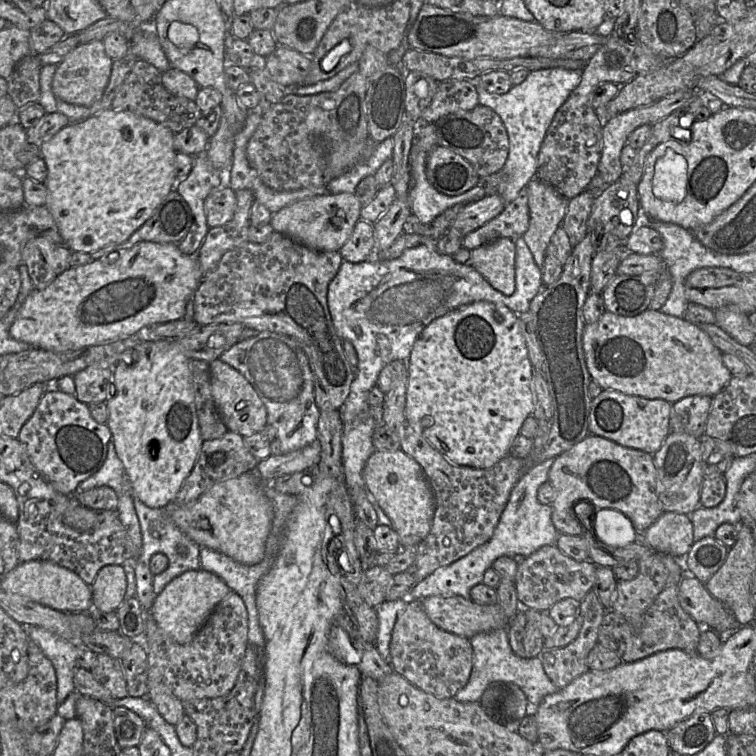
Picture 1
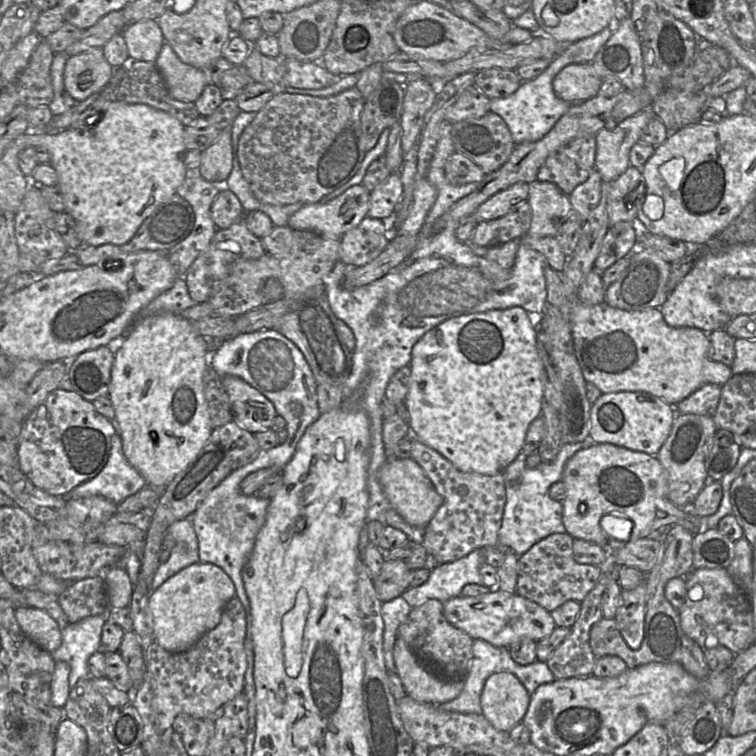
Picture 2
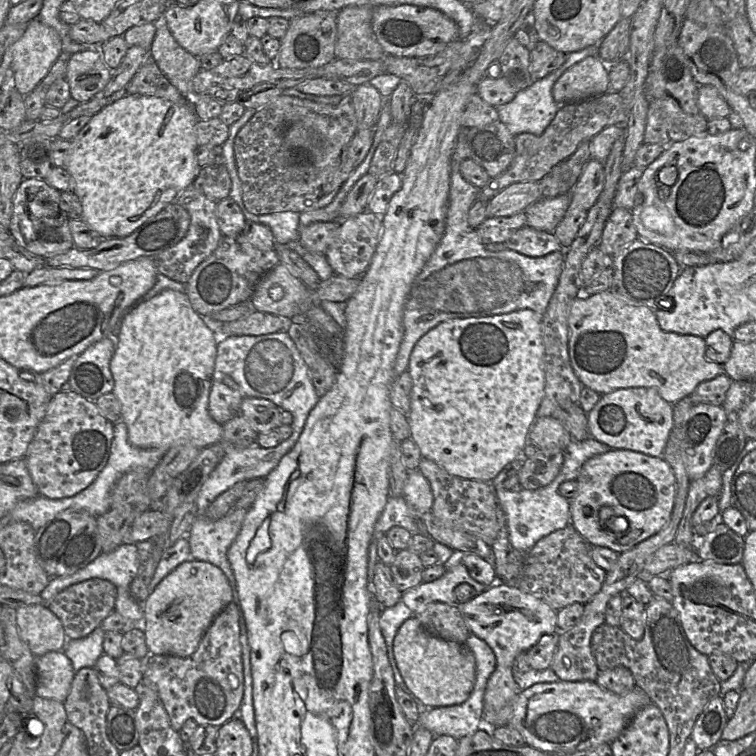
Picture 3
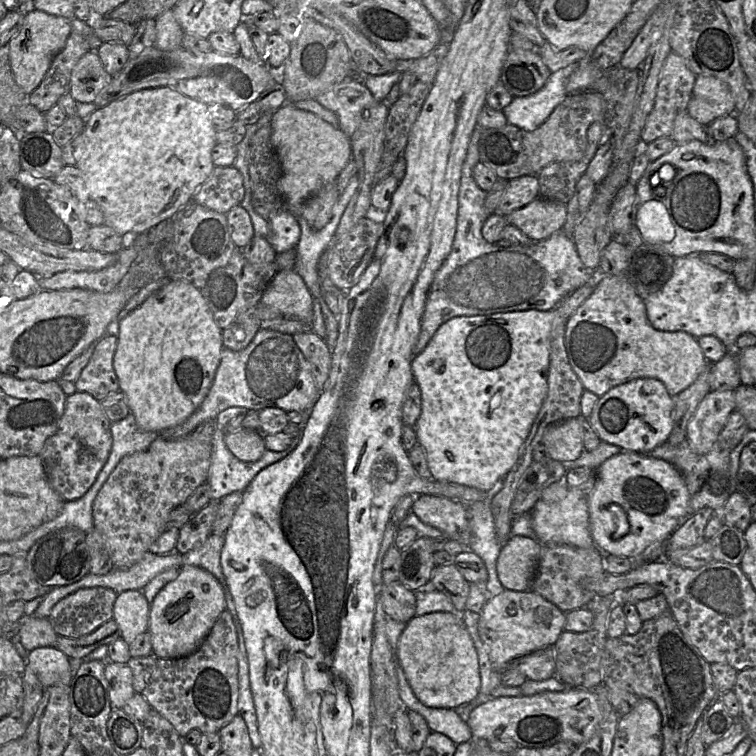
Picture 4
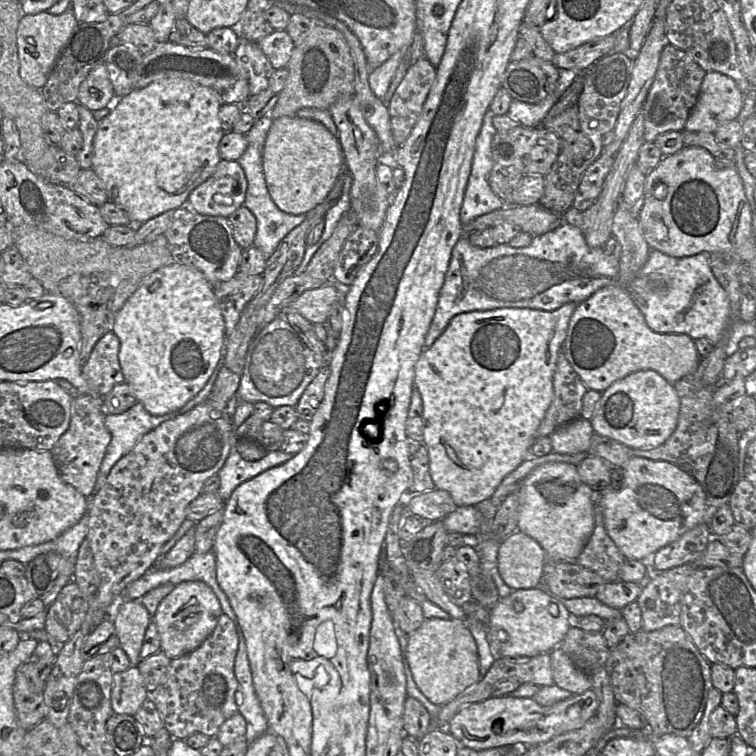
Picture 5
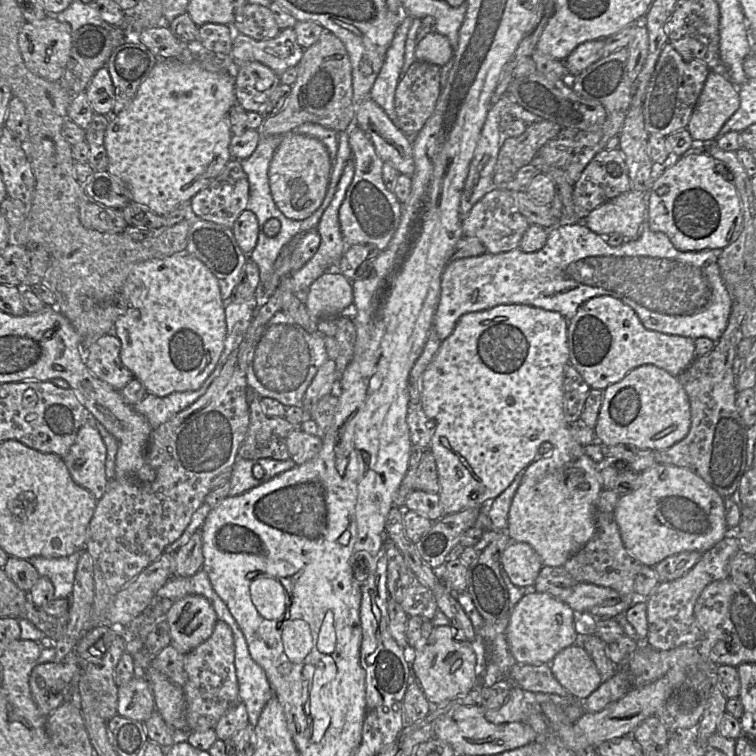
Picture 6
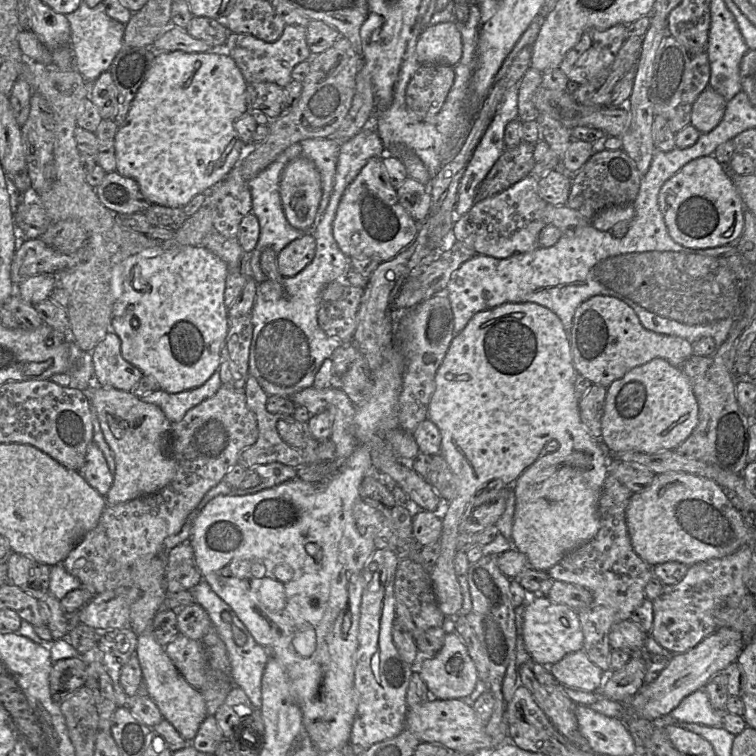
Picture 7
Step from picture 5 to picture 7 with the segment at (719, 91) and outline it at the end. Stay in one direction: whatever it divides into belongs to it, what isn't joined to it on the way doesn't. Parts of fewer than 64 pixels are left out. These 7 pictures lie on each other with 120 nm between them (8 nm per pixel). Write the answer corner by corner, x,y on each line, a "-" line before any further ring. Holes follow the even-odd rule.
709,85
692,106
691,124
701,133
708,133
722,120
727,101

